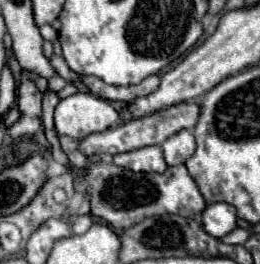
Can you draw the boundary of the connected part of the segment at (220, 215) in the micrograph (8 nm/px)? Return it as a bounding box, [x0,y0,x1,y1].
[203,202,237,238]

